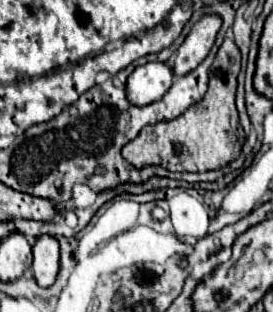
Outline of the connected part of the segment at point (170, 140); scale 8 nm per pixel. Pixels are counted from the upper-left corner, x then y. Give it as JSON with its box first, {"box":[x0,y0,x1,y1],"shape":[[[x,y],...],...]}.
{"box":[123,34,245,172],"shape":[[[233,34],[225,36],[215,62],[209,72],[209,90],[201,102],[189,106],[181,116],[169,122],[157,122],[145,126],[141,134],[123,146],[123,158],[135,168],[149,164],[161,164],[171,172],[205,172],[217,170],[233,162],[243,148],[245,132],[239,124],[239,114],[235,108],[237,74],[241,70],[241,52],[233,42]]]}

